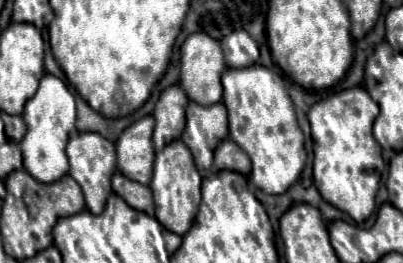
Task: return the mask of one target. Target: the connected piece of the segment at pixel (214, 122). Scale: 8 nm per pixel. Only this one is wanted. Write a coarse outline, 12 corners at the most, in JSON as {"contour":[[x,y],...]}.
{"contour":[[189,103],[181,141],[197,169],[209,169],[213,151],[229,137],[223,103]]}

